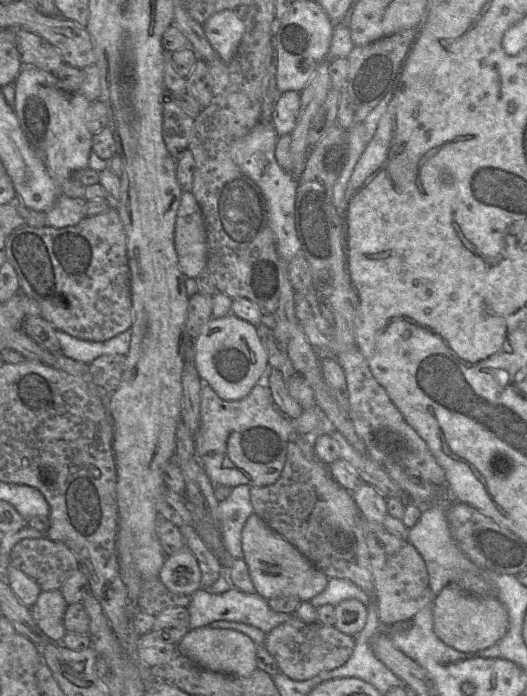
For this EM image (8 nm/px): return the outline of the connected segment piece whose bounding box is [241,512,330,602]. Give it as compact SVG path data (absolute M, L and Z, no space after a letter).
M254 512L243 526L241 544L251 581L256 593L263 599L294 596L301 602L307 602L328 585L330 578L324 572Z

